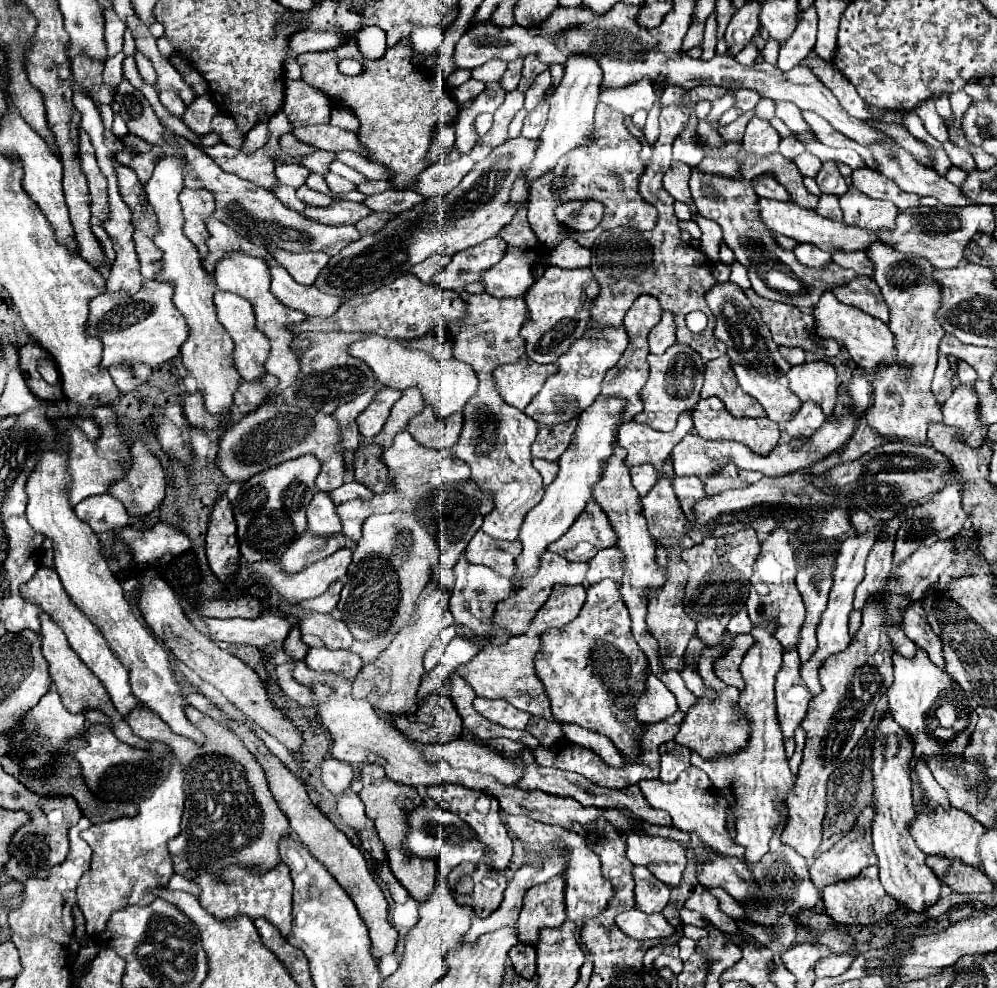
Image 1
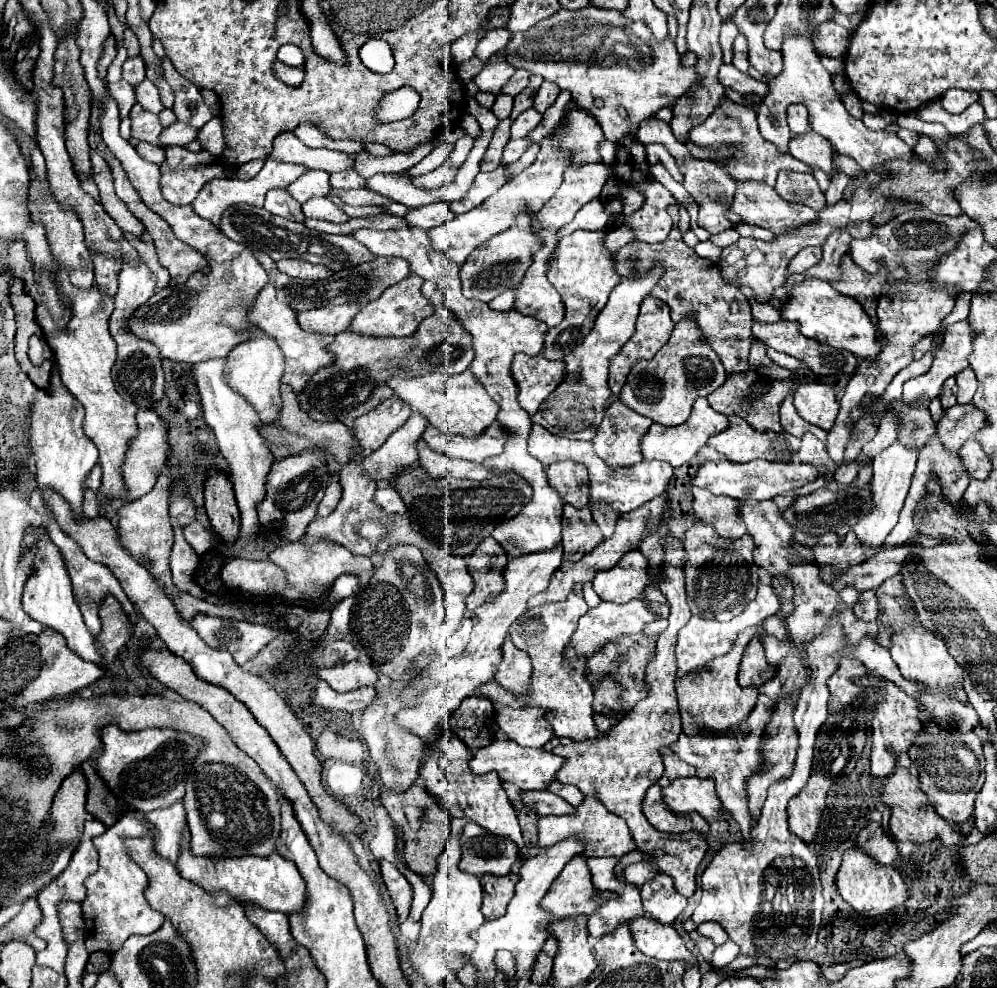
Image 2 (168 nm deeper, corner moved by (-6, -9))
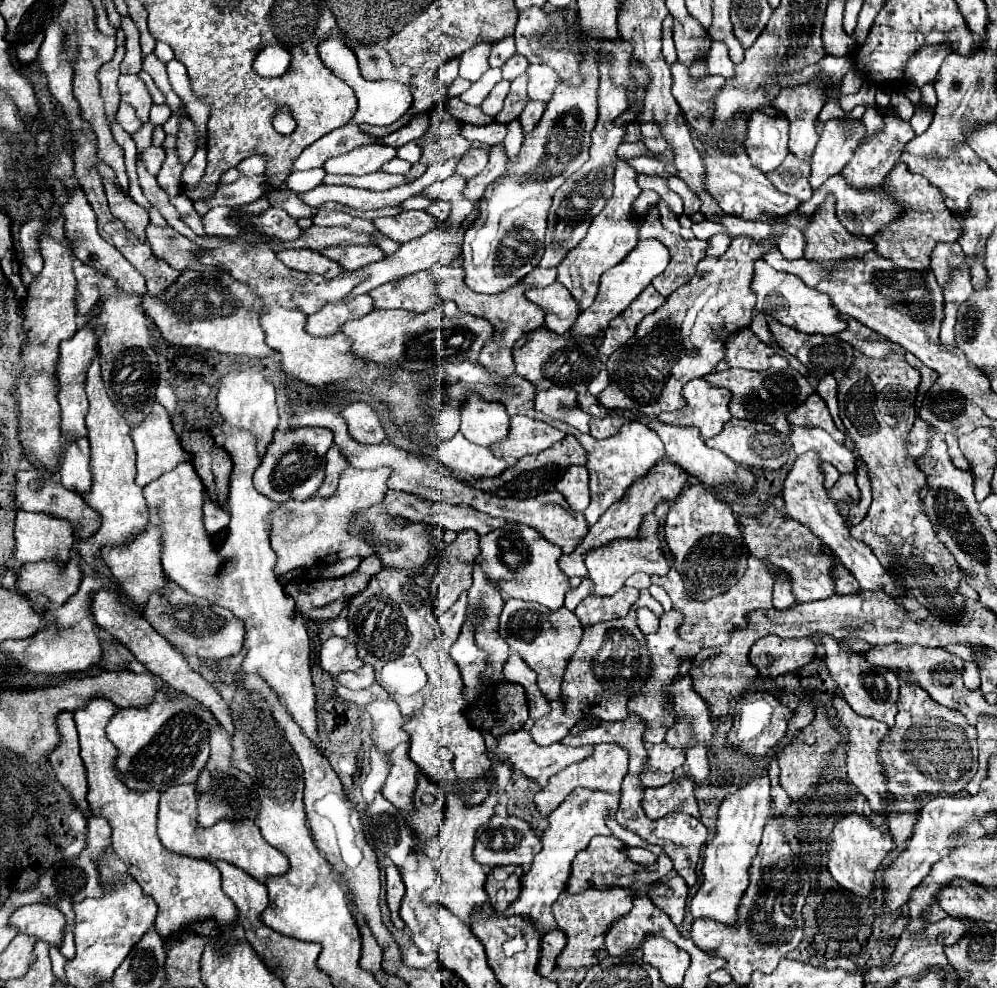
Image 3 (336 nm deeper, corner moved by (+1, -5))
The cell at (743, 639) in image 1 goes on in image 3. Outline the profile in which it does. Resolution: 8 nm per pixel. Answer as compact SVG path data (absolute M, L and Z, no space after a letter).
M777 635L763 637L749 653L749 661L761 677L777 677L807 665L815 657L811 639L781 639Z

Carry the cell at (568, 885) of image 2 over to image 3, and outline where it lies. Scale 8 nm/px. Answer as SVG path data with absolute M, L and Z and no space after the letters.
M593 837L591 845L577 853L577 857L573 859L571 865L571 873L569 873L569 881L565 883L563 893L581 893L585 889L611 889L611 887L623 887L623 889L631 889L631 887L639 887L637 883L653 883L663 879L669 871L673 871L673 863L671 859L663 853L657 857L657 861L649 867L639 865L629 861L623 853L621 853L623 843L615 837Z

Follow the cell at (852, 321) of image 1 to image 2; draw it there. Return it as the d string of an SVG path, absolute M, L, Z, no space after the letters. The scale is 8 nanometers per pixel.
M806 277L800 283L794 283L794 289L784 301L772 301L776 309L780 309L780 317L786 321L796 321L800 325L800 333L812 337L816 341L824 341L834 349L848 349L858 357L876 355L882 349L882 343L876 341L878 329L862 309L862 305L848 295L840 295L828 281Z

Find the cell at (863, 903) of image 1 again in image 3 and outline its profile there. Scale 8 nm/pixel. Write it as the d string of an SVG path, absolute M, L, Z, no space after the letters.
M847 815L835 823L835 829L829 837L827 867L843 891L849 891L857 897L867 897L877 889L875 873L879 871L883 859L891 851L893 851L893 839L889 837L889 833L883 833L881 829L873 827L863 815Z

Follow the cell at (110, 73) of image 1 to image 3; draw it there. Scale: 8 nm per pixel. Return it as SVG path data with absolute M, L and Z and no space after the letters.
M116 120L111 124L111 131L114 140L124 152L124 163L129 181L129 197L131 197L137 205L141 205L143 209L149 209L151 205L149 205L149 201L145 199L145 195L141 193L141 187L139 187L136 162L137 149L135 142L131 135L129 135Z

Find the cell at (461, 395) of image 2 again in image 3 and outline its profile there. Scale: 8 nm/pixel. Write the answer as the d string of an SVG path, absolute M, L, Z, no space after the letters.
M471 391L459 405L461 409L461 433L475 445L491 447L503 439L509 429L509 415L503 403L487 401L477 391Z

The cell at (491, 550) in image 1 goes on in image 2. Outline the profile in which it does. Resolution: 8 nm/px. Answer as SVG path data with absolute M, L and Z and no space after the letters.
M486 537L474 553L468 555L468 573L474 579L474 591L466 599L466 609L474 611L488 593L500 593L504 589L502 579L500 579L500 569L508 563L504 549L492 539Z

